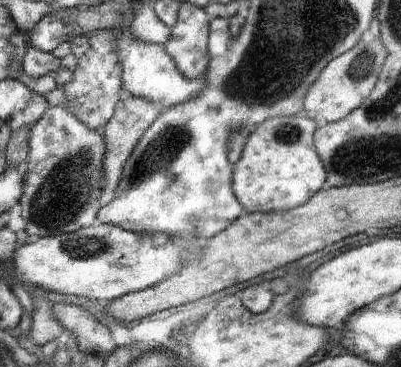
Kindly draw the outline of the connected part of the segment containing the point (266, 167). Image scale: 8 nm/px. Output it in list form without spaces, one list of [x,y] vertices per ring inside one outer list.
[[[305,114],[297,116],[275,116],[255,125],[249,134],[240,158],[232,171],[234,196],[247,213],[287,211],[303,205],[322,189],[326,180],[326,171],[314,144],[314,131],[319,123],[307,118]]]

